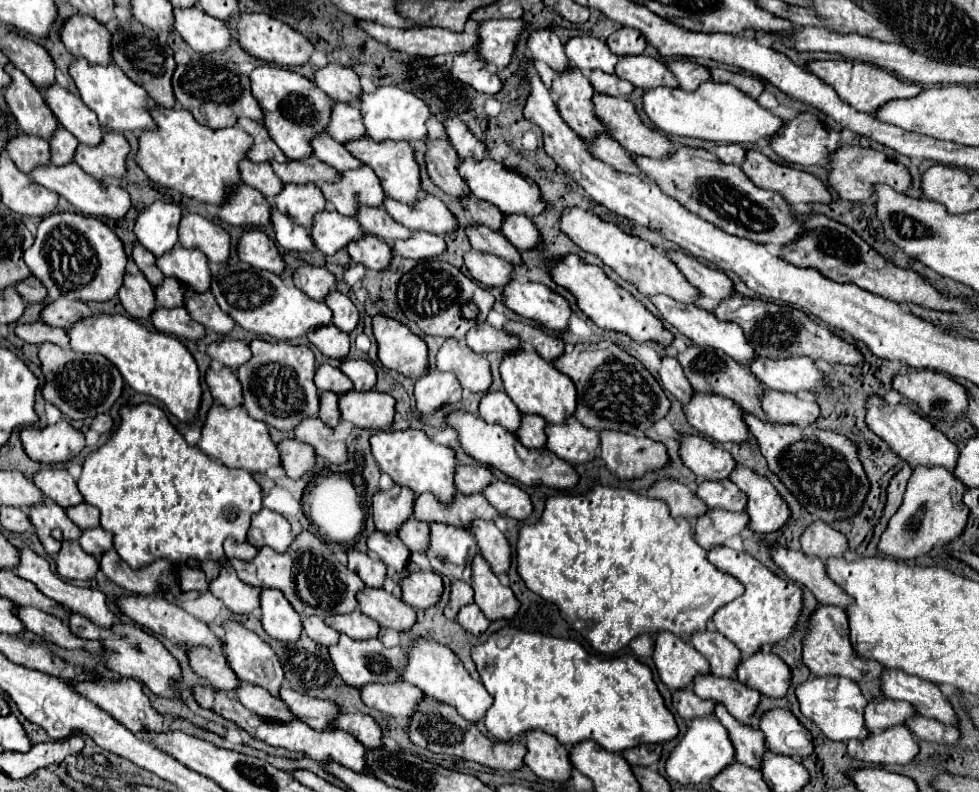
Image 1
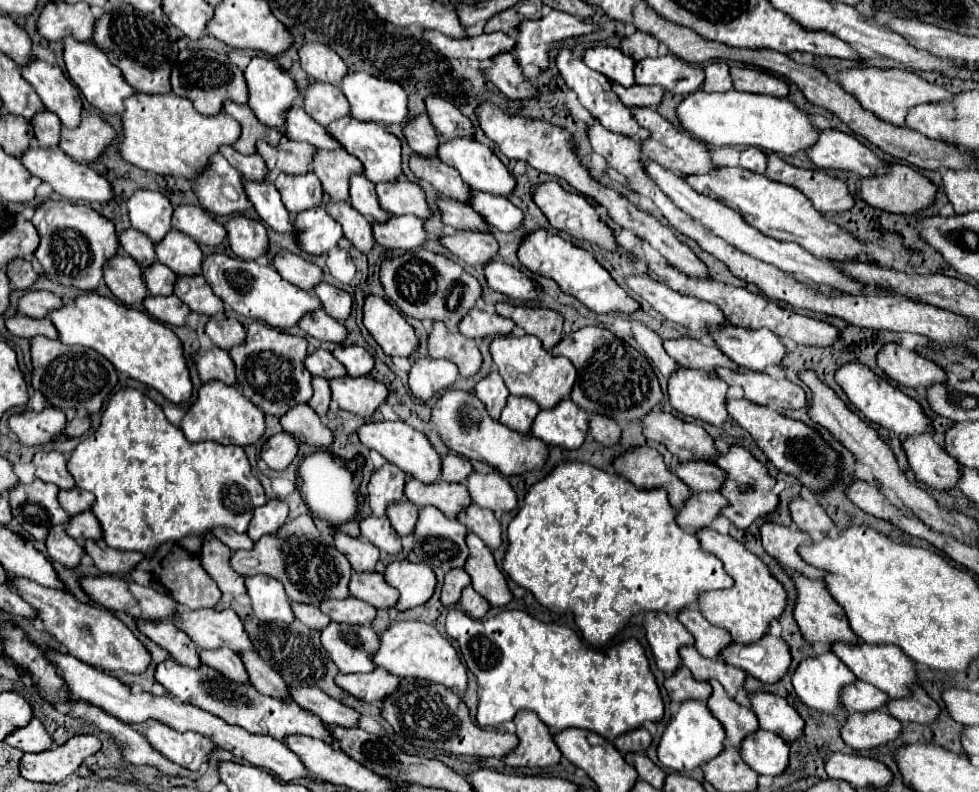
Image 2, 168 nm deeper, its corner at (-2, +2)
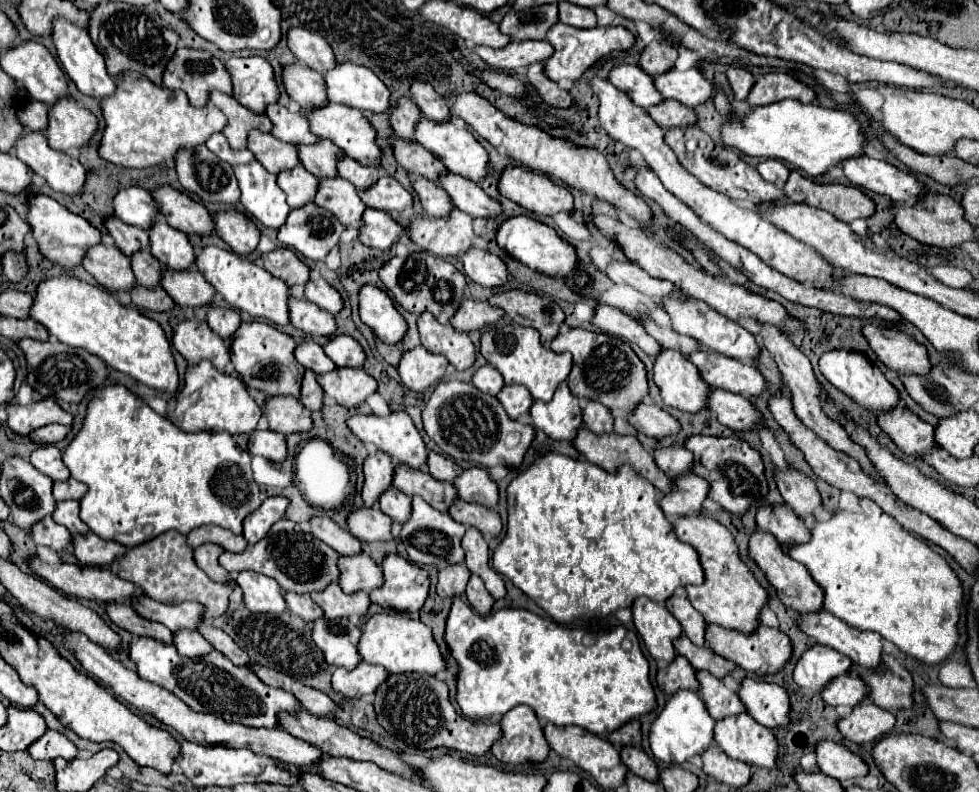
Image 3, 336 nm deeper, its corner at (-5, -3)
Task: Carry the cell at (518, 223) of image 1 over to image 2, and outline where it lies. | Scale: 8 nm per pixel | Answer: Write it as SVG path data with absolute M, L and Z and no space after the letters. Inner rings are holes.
M472 192L470 206L500 232L516 232L524 224L524 214L508 198Z

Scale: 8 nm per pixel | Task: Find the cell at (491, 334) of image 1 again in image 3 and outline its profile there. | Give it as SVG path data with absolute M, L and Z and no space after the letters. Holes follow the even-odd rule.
M465 299L465 303L461 303L455 315L451 317L451 325L457 331L469 333L473 329L485 329L487 325L497 323L501 317L503 317L503 311L499 307L493 307L487 301Z

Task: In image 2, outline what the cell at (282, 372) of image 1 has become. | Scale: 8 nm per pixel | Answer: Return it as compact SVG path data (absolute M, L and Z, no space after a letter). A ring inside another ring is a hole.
M252 322L246 332L246 346L236 346L230 356L236 364L236 382L242 386L242 394L264 414L280 418L290 408L306 404L312 398L312 376L304 366L308 356L306 338Z

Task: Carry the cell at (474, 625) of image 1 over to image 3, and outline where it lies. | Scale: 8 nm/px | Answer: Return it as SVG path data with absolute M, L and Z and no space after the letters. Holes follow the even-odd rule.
M471 575L465 595L467 595L467 601L471 603L471 607L481 615L487 615L493 607L493 601L495 601L491 597L491 593L485 589L485 583L479 579L479 575Z

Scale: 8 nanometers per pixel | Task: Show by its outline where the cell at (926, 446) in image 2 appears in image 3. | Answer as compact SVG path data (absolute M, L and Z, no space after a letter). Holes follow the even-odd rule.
M903 405L893 411L881 411L877 415L877 423L897 443L897 447L913 457L921 457L925 451L933 451L933 447L937 447L933 437L935 429Z

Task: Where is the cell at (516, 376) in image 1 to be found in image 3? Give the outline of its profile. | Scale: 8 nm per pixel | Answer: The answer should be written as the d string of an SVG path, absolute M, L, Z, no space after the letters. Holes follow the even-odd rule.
M495 323L485 329L481 335L481 355L491 363L505 379L505 383L519 383L525 385L531 395L539 401L549 401L561 381L567 379L571 371L571 355L569 353L553 353L547 349L533 327L521 327L511 323Z

